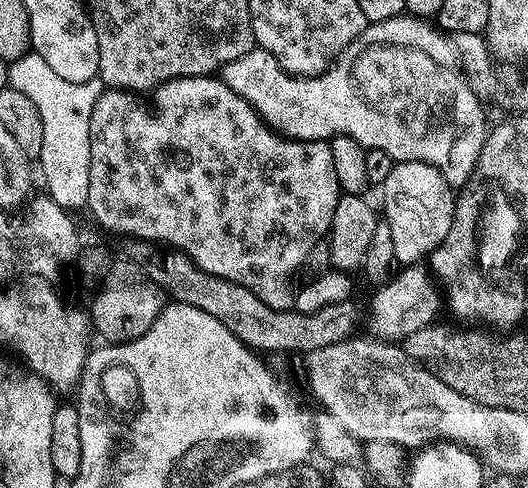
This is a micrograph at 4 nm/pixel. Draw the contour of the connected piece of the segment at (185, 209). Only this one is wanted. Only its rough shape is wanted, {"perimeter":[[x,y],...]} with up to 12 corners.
{"perimeter":[[220,78],[102,90],[87,211],[276,311],[342,197]]}

